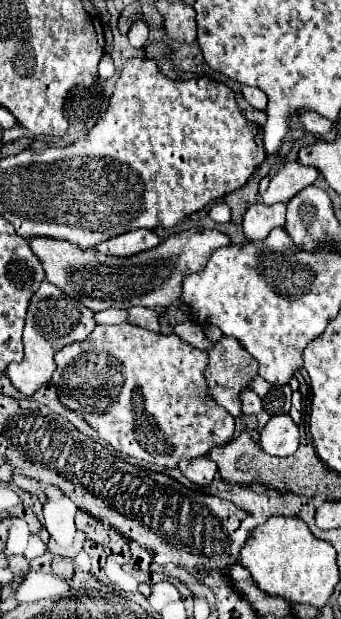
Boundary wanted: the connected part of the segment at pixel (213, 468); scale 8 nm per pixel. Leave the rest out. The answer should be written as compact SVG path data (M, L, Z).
M202 456L198 460L182 460L182 464L178 464L178 468L190 482L194 482L198 486L208 486L218 472L218 466L208 456Z

